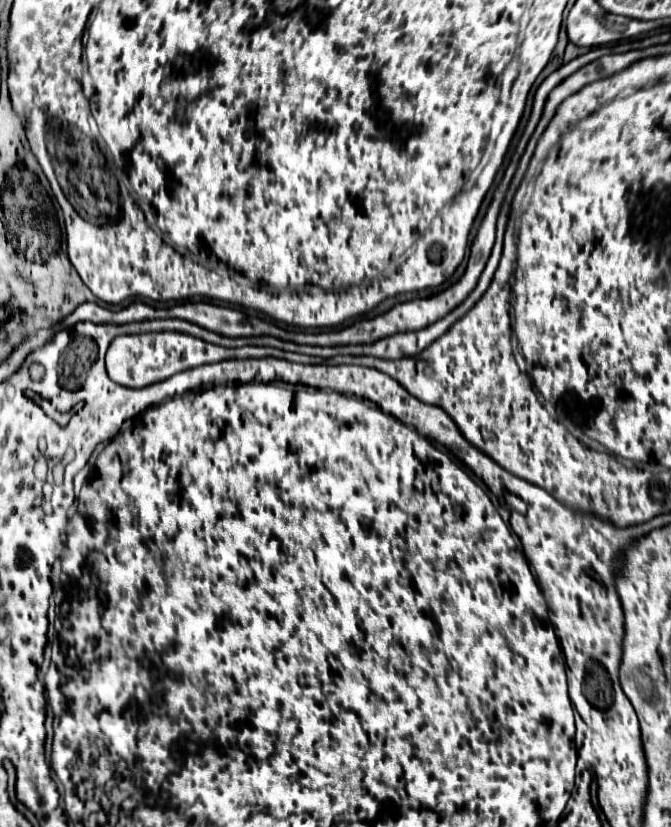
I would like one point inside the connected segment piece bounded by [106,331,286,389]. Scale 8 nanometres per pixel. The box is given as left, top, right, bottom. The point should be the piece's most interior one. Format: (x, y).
(135, 361)

